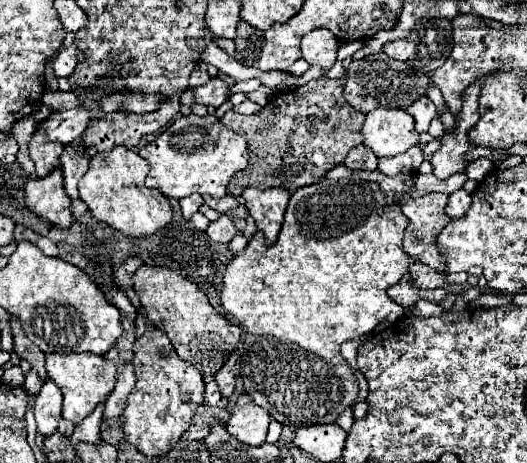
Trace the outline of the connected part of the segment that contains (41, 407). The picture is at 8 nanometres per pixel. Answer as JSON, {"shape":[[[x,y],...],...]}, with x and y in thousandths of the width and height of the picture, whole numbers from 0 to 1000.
{"shape":[[[99,819],[83,827],[76,849],[68,853],[68,914],[72,914],[72,935],[80,944],[95,944],[110,927],[114,909],[114,883],[118,883],[118,849],[106,836]]]}

